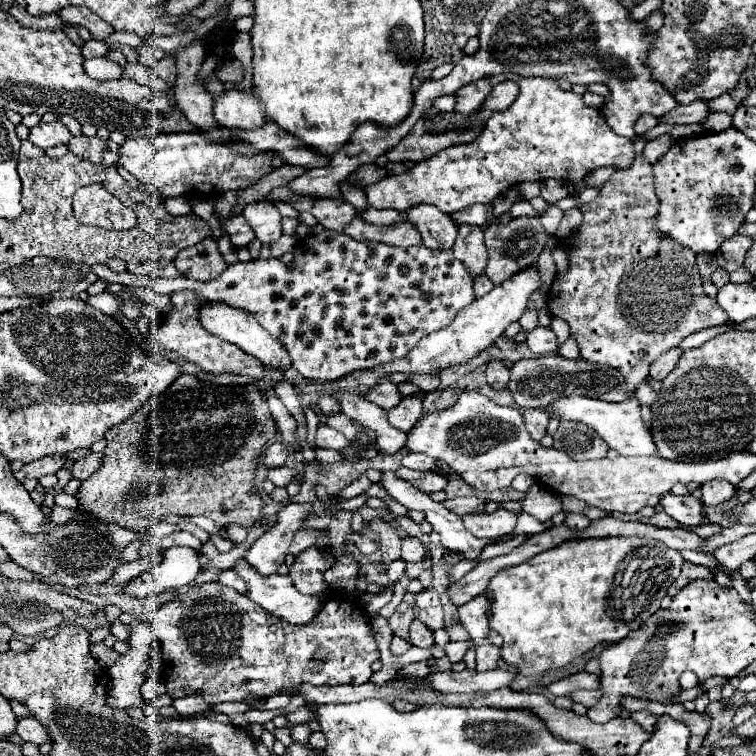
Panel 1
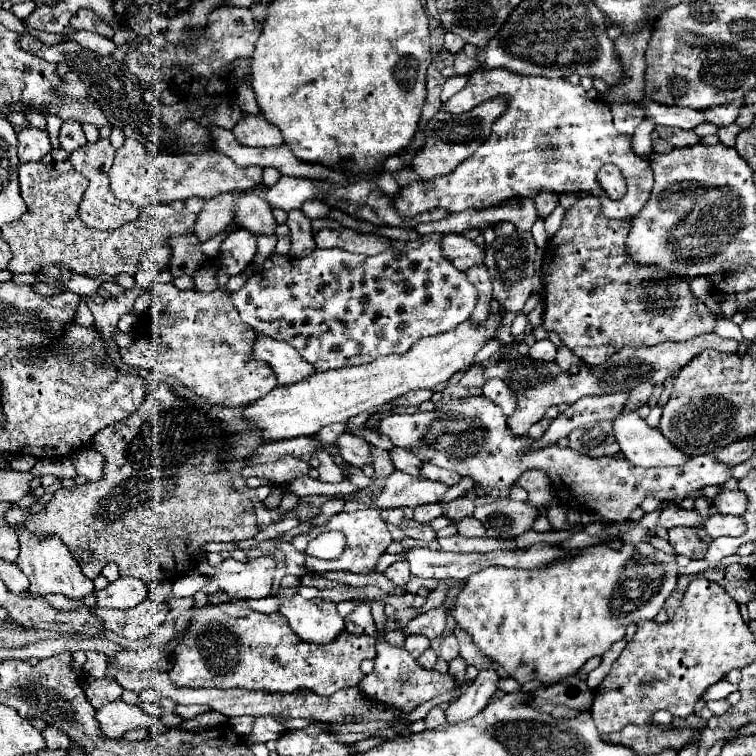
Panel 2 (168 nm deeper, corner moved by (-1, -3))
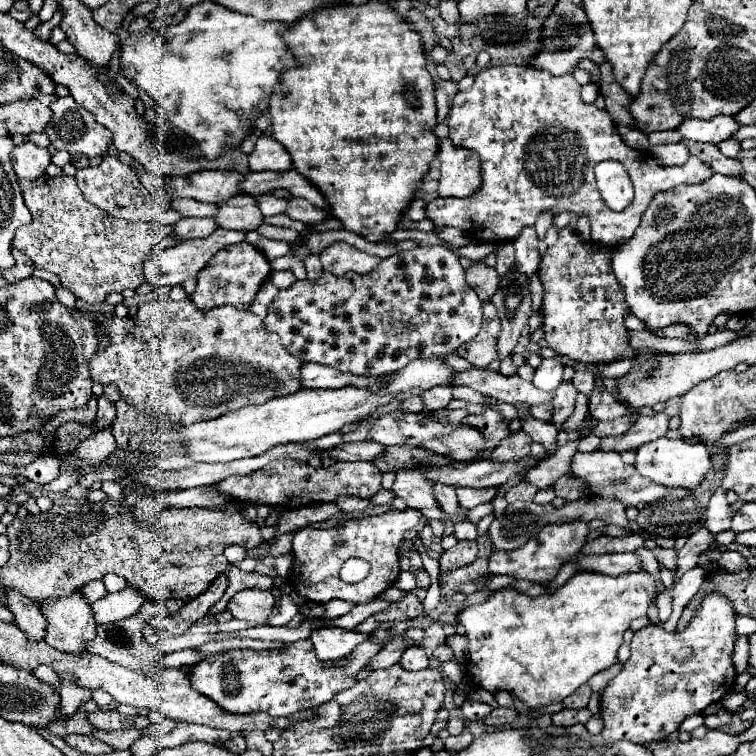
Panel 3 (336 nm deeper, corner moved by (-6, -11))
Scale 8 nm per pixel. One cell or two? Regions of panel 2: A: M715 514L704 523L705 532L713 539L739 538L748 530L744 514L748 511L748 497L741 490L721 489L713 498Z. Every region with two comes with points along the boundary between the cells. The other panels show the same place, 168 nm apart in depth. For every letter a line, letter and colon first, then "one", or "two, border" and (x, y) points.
A: two, border (715, 513), (729, 514), (743, 516)

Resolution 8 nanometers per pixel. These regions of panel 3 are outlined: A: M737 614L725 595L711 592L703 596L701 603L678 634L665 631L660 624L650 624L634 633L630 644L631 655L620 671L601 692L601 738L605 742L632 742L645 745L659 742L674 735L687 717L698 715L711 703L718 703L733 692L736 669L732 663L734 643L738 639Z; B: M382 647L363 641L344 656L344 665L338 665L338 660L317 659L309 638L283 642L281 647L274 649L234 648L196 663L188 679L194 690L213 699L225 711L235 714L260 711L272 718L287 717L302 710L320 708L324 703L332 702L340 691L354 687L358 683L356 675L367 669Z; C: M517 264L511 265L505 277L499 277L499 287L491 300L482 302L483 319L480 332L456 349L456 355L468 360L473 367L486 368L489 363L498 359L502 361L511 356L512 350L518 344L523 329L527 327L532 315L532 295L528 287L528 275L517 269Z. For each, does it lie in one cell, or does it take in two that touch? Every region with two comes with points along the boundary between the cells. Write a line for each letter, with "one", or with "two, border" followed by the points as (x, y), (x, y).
A: one
B: one
C: two, border (491, 300), (500, 319), (500, 330), (496, 339), (498, 358)

